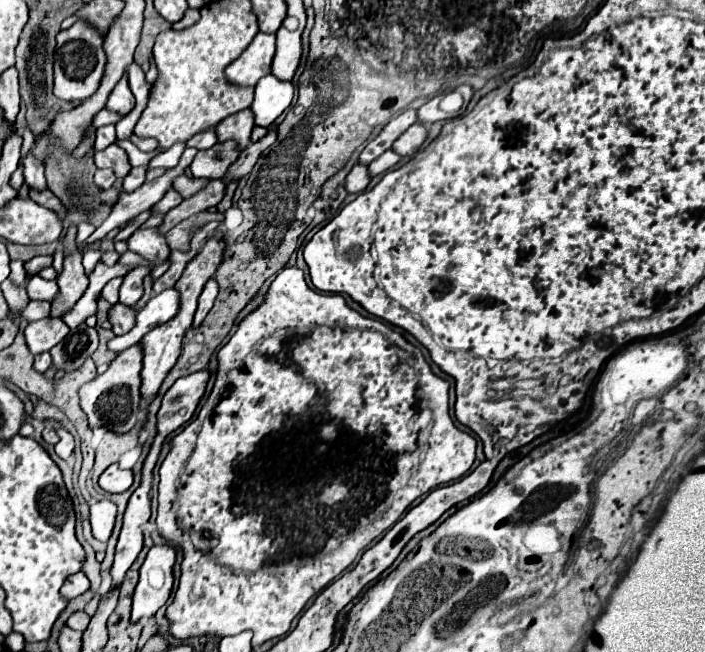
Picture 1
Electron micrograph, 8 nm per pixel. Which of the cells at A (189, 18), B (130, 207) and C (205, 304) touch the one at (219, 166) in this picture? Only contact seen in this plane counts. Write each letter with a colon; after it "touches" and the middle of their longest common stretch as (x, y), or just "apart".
A: apart
B: touches (193, 158)
C: apart

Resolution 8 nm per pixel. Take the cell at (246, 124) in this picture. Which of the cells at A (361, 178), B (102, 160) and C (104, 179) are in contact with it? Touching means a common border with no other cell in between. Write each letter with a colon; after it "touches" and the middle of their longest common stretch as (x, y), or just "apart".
A: apart
B: apart
C: apart

